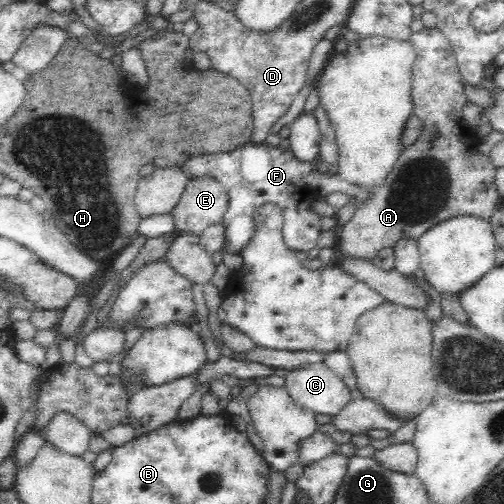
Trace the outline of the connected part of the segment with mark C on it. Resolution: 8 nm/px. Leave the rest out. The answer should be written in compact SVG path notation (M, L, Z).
M318 361L289 369L285 389L296 404L330 416L338 414L355 397L333 370Z

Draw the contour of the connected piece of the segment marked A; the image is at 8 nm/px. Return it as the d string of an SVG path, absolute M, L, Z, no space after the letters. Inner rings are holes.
M423 27L412 34L409 42L416 52L412 72L412 116L422 121L421 131L414 144L400 151L393 170L384 178L382 186L370 188L370 198L358 203L351 220L337 231L336 248L348 257L371 261L381 248L393 248L395 242L402 237L418 239L439 222L464 214L489 221L493 212L500 206L499 194L494 185L496 166L489 155L478 152L482 143L463 120L463 107L468 99L464 92L464 80L457 68L455 53L449 40L436 27Z

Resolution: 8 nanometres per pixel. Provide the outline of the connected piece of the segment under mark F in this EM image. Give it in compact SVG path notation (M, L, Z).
M248 140L246 144L231 151L190 157L180 170L189 180L210 176L226 189L229 201L228 208L223 214L225 237L222 253L238 254L242 248L246 248L253 235L253 212L260 205L274 203L283 210L283 239L286 246L294 251L305 250L314 254L317 249L316 240L323 231L320 225L322 216L312 210L311 204L317 194L305 184L304 180L305 176L314 170L314 166L300 162L291 153L290 148L284 150L278 146L254 144Z

